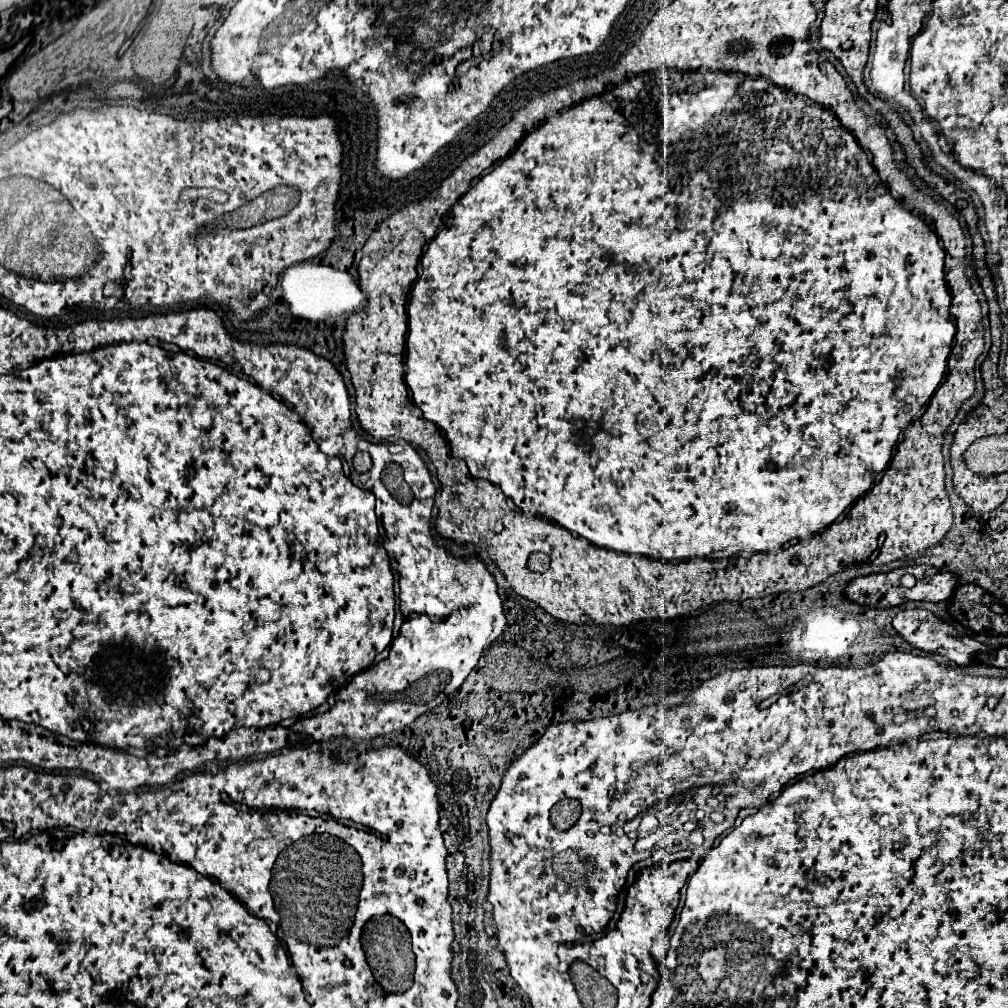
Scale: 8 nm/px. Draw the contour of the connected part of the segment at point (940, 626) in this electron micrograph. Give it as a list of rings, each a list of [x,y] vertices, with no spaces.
[[[906,608],[906,610],[898,612],[894,616],[894,620],[892,620],[892,626],[914,648],[918,648],[922,652],[930,652],[930,654],[940,654],[940,656],[944,656],[944,658],[960,664],[960,666],[966,666],[966,664],[974,662],[974,654],[976,652],[990,652],[992,650],[990,646],[984,646],[984,644],[976,642],[970,636],[958,634],[948,622],[940,620],[938,616],[934,616],[932,612],[922,610],[922,608]]]

